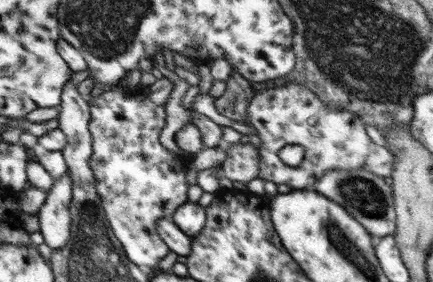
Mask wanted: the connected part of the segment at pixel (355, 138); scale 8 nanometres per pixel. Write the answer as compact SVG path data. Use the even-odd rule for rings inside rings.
M289 82L283 86L269 88L258 93L248 103L246 109L248 123L255 127L261 145L257 148L259 152L258 177L266 181L281 185L288 184L293 190L310 189L311 185L318 183L321 176L330 169L363 169L377 177L391 177L395 169L396 157L391 150L381 145L375 145L369 135L365 133L363 120L357 114L349 110L332 109L313 93L307 86L295 85Z

